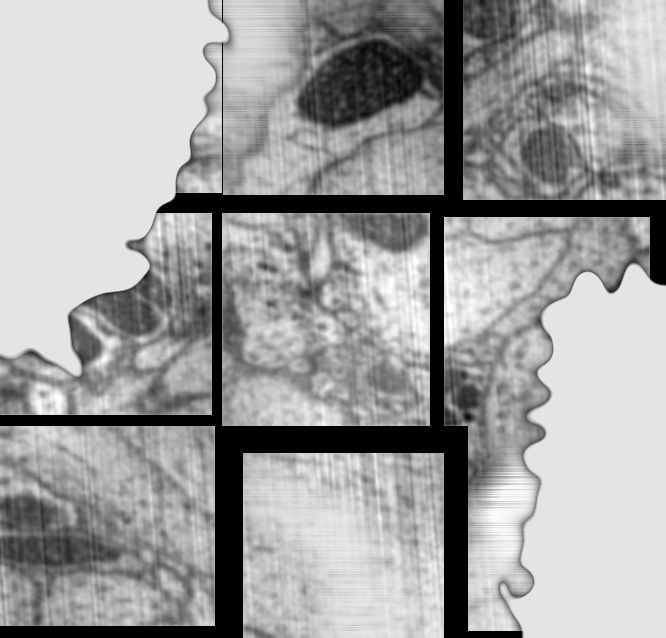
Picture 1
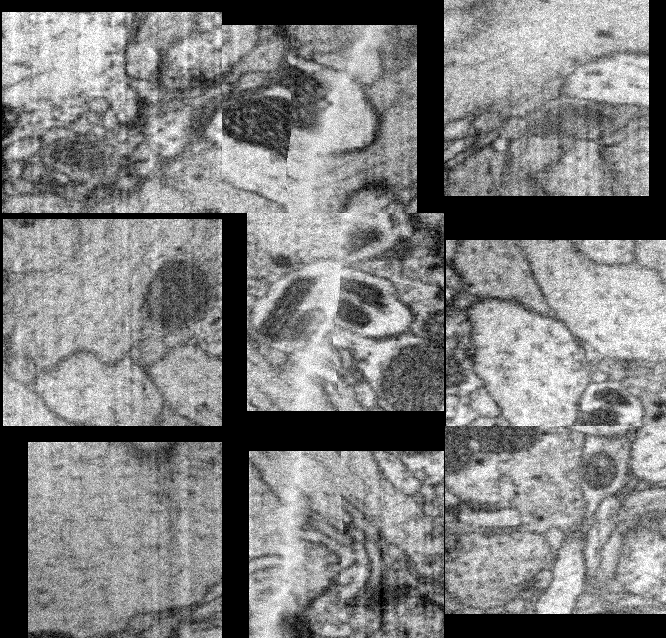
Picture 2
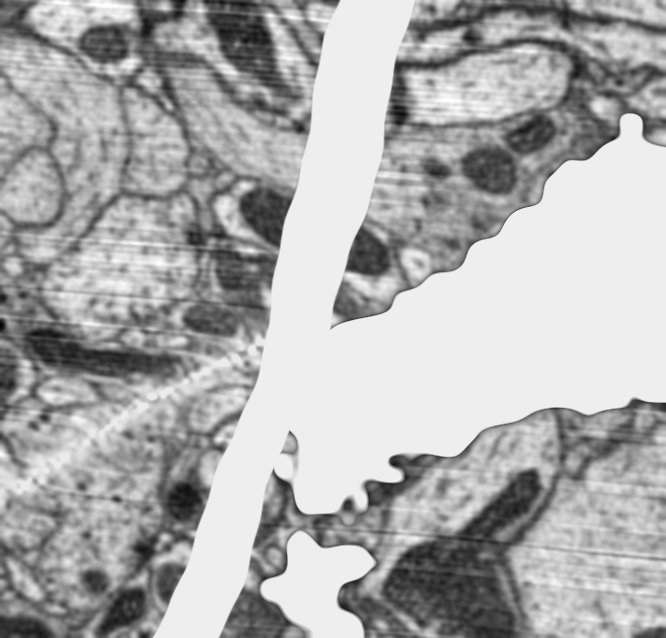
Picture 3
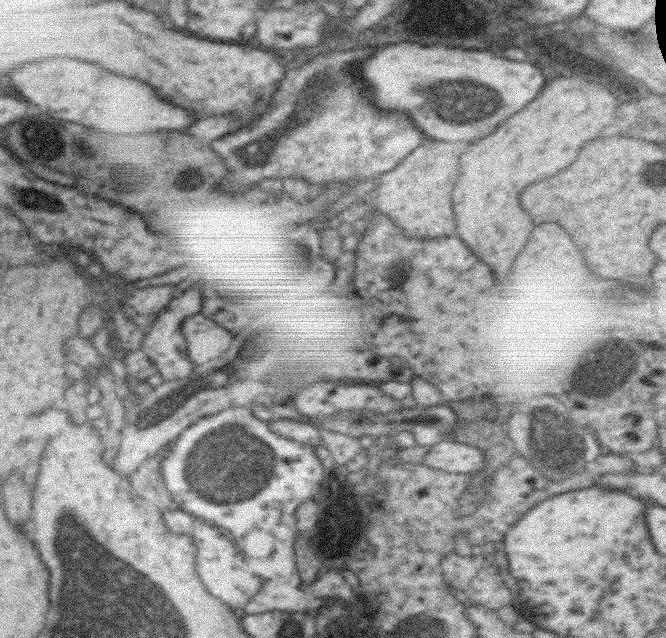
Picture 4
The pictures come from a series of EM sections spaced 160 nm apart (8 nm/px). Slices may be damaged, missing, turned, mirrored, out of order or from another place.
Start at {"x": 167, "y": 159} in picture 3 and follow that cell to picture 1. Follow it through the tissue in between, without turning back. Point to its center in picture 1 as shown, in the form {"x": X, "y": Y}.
{"x": 598, "y": 253}

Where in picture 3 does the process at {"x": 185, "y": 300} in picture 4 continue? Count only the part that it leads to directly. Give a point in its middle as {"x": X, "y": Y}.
{"x": 417, "y": 266}

